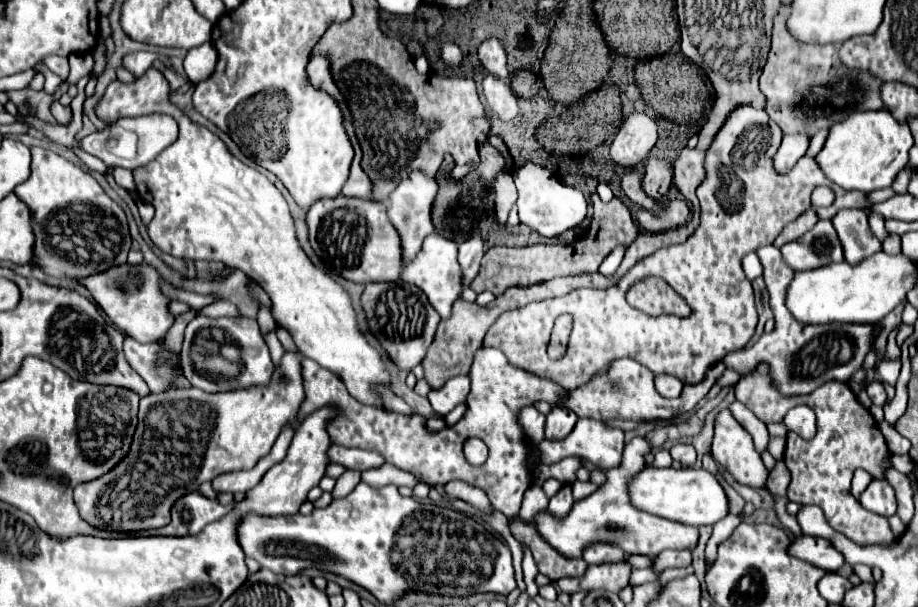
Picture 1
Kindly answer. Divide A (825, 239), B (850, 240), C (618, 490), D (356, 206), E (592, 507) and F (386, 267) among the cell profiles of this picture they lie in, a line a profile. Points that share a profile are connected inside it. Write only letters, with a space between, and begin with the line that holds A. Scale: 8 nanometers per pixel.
A
B
C E
D F

